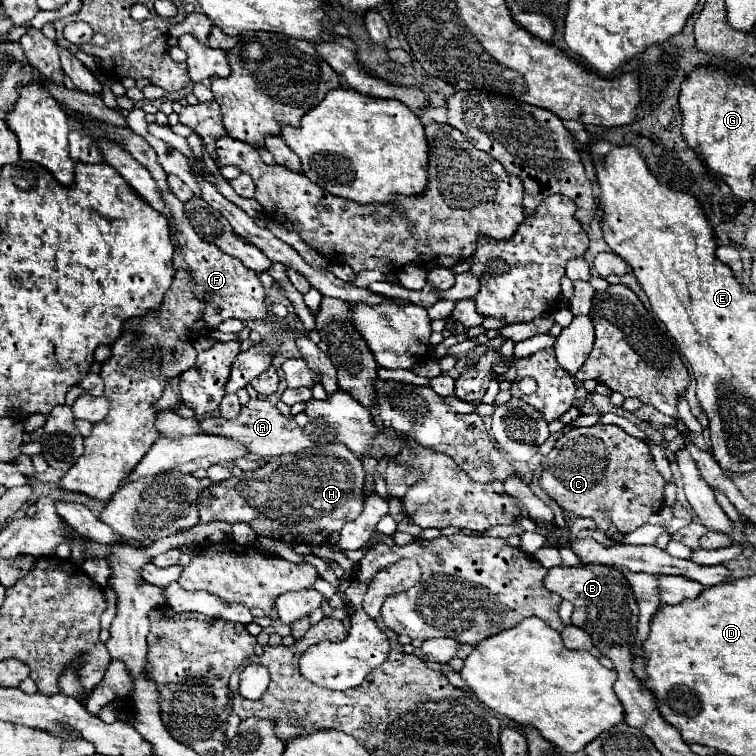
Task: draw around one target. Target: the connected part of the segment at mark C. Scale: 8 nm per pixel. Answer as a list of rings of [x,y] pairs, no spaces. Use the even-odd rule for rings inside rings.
[[[598,423],[594,427],[570,429],[542,459],[542,467],[540,485],[562,509],[580,513],[582,517],[606,509],[622,533],[632,533],[636,527],[648,523],[648,517],[664,505],[664,479],[654,469],[654,461],[650,461],[650,447],[614,425]]]

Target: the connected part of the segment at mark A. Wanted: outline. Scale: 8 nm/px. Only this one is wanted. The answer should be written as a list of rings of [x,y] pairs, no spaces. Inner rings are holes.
[[[252,399],[246,407],[242,407],[240,415],[234,421],[224,419],[224,417],[204,417],[200,421],[200,427],[208,435],[222,435],[222,437],[236,439],[236,441],[244,443],[250,449],[250,453],[260,455],[260,457],[298,453],[306,447],[314,447],[314,445],[320,445],[326,441],[322,435],[304,433],[304,429],[294,421],[294,417],[284,417],[276,409],[276,405],[272,405],[268,399]]]

